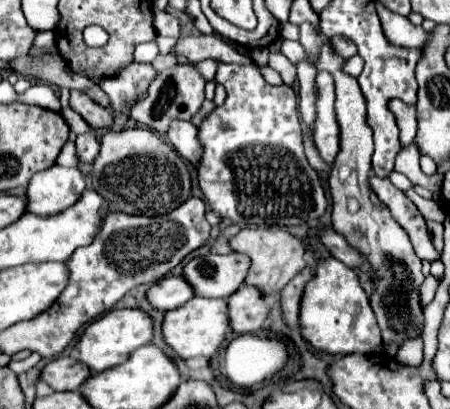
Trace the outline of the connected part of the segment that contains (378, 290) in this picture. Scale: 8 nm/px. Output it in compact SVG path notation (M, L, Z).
M325 38L319 54L311 60L317 70L327 70L335 80L335 114L339 124L339 154L329 174L329 190L333 198L333 228L347 238L351 248L357 248L373 272L377 272L377 284L373 284L373 292L369 296L371 308L377 316L377 324L381 328L383 342L409 340L421 336L423 328L423 306L419 298L419 288L425 280L421 272L421 260L413 252L407 232L393 220L389 208L373 196L369 188L369 160L373 156L373 132L369 132L369 124L365 124L365 96L361 96L361 88L357 78L349 76L343 66L345 58L335 52L335 48Z

